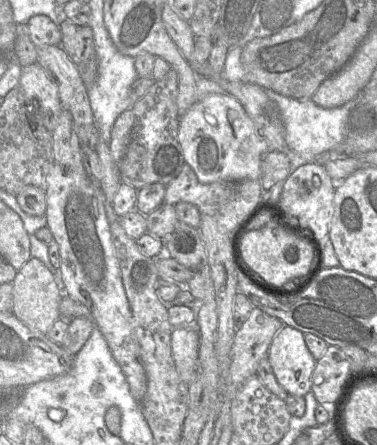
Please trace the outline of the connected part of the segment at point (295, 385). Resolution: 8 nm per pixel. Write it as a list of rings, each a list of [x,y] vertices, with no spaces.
[[[283,326],[271,342],[268,359],[278,383],[288,395],[305,397],[312,390],[316,360],[301,331]]]

